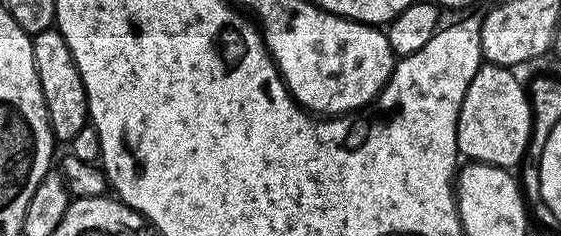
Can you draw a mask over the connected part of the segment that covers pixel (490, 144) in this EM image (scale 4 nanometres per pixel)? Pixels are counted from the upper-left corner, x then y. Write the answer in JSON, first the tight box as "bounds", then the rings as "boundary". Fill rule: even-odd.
{"bounds":[457,62,531,169],"boundary":[[[484,62],[473,81],[469,81],[457,121],[457,145],[464,160],[504,169],[515,169],[522,164],[527,142],[531,140],[531,101],[528,88],[519,84],[520,76],[515,74],[510,67]]]}

